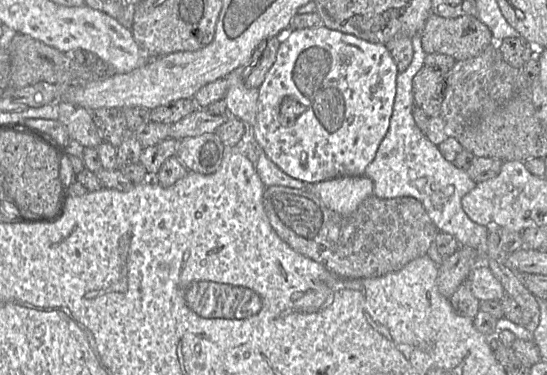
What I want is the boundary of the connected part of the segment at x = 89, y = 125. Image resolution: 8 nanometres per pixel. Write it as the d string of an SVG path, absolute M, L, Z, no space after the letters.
M65 101L55 104L58 108L58 120L65 125L71 139L75 139L84 148L97 148L101 144L102 138L91 111Z

